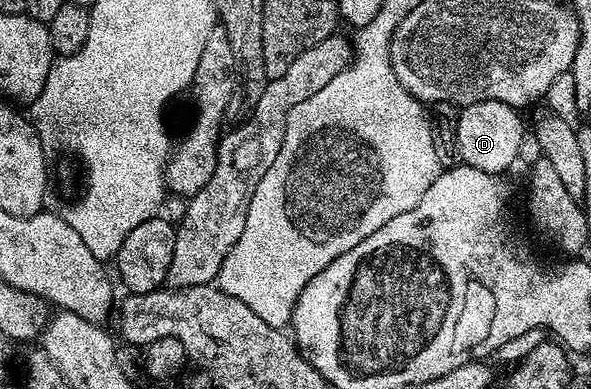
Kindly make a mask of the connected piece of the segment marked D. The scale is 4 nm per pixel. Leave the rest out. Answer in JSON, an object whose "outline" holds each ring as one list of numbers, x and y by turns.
{"outline":[[482,101,462,106,457,119,457,147,460,162,486,173,503,175,503,172,518,159,519,148,523,145,523,121,519,118,519,113,520,110,516,106,500,101]]}

